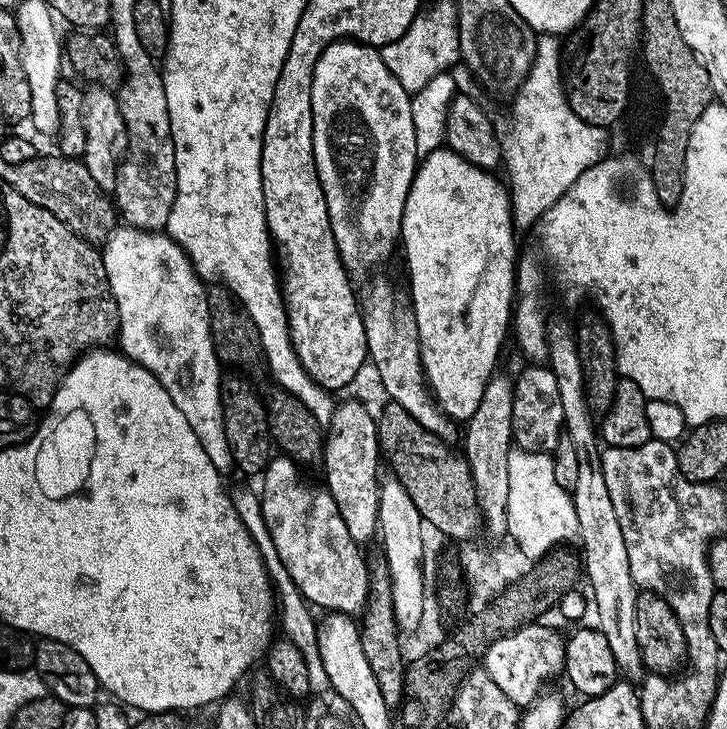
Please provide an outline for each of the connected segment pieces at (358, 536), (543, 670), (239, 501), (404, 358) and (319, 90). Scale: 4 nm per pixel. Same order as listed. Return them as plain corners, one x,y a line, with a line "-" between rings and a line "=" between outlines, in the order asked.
348,400
332,412
332,429
326,432
324,446
324,480
328,483
330,501
336,505
350,537
359,546
366,546
380,528
380,490
382,453
378,420
360,400
=
544,622
530,623
493,642
482,657
482,667
488,671
490,678
494,678
494,682
498,682
498,687
506,693
510,702
531,706
541,695
540,683
563,673
565,643
565,637
547,628
=
238,484
229,487
229,496
232,505
236,509
238,516
242,518
243,525
251,537
254,538
255,545
258,546
259,553
262,554
263,564
267,568
268,576
273,582
275,593
277,594
278,603
278,624
284,630
283,635
291,641
292,644
298,646
298,650
302,652
303,658
306,659
306,668
309,671
311,693
316,695
324,693
331,689
328,675
324,669
322,658
320,658
320,648
318,640
317,619
313,618
311,607
308,602
302,597
297,586
294,584
290,574
281,562
278,556
278,550
274,544
274,540
269,532
267,524
262,514
261,502
259,493
244,485
=
376,280
368,288
368,293
363,293
361,312
363,314
364,329
366,330
368,357
371,364
378,374
378,378
389,395
388,398
395,404
402,406
407,413
420,426
430,430
435,436
439,437
444,443
453,443
453,439
458,436
458,428
455,421
449,419
444,412
437,407
436,401
432,399
428,391
427,381
424,378
424,368
421,366
420,339
418,338
417,322
413,317
410,304
396,293
396,288
388,280
=
350,39
326,46
312,79
312,141
316,173
338,254
349,277
364,276
391,254
395,244
397,247
406,198
418,167
412,96
386,70
386,62
375,47

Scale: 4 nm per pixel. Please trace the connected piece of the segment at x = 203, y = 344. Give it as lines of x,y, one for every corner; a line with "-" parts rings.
125,224
117,225
100,250
107,282
119,312
117,341
121,353
154,374
174,406
185,415
186,422
198,437
202,450
221,476
233,469
233,454
226,438
221,404
222,362
213,342
209,322
209,300
205,283
197,276
192,263
180,246
164,232
142,231

